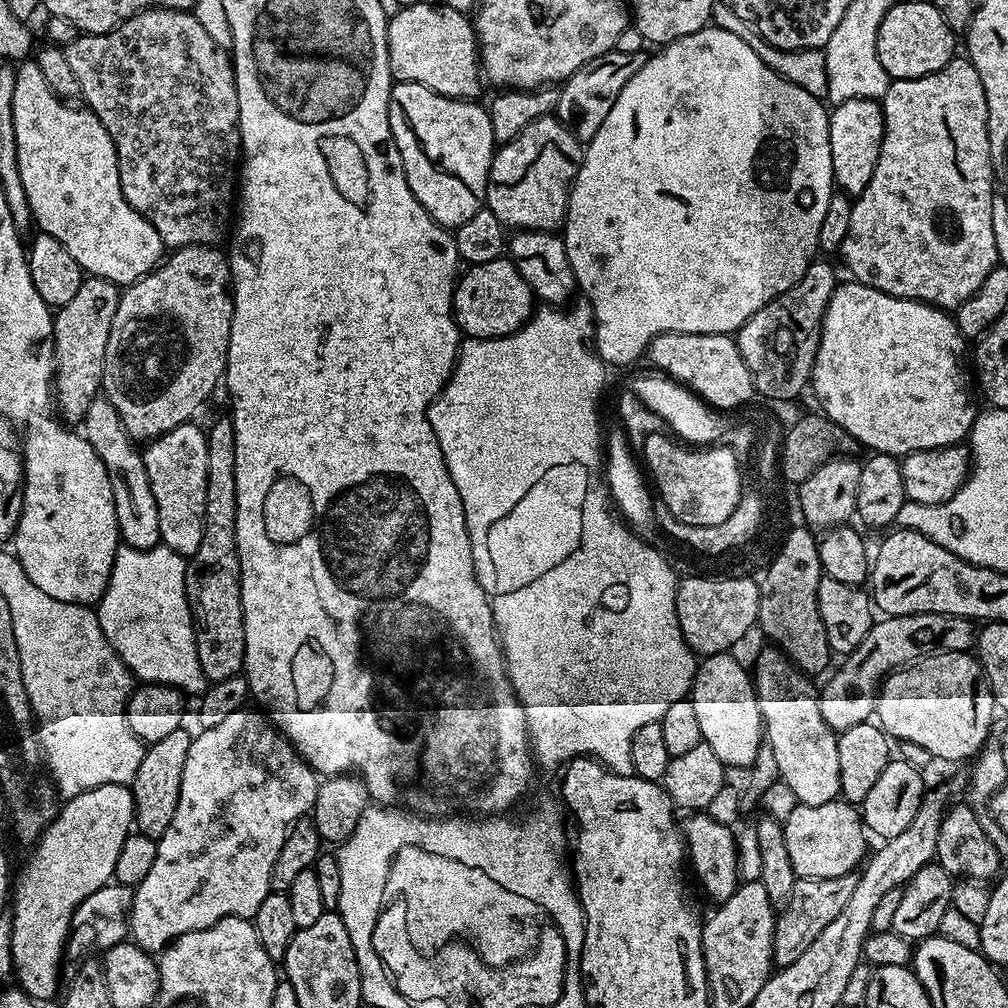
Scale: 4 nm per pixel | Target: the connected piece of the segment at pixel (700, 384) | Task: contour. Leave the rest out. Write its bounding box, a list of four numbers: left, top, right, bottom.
[646,332,754,410]

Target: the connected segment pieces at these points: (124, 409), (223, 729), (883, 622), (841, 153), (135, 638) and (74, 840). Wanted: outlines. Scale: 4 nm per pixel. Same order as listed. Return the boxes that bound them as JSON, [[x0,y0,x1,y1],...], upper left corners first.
[[102,244,232,442],[130,707,320,954],[819,614,978,734],[828,98,884,198],[94,542,206,694],[10,784,136,1002]]

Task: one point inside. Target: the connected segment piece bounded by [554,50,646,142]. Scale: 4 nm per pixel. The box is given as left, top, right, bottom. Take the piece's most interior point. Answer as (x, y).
(586, 97)

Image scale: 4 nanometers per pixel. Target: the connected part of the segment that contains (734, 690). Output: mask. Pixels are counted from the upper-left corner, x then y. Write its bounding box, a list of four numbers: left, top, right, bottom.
[690,652,765,769]

